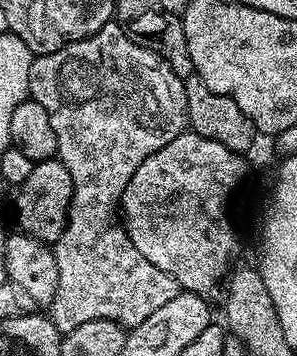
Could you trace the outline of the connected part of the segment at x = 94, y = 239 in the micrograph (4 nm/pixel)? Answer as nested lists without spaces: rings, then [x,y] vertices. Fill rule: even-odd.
[[[111,21],[105,23],[92,37],[69,43],[47,55],[34,55],[28,73],[28,85],[30,86],[29,98],[44,105],[48,118],[52,121],[52,129],[56,133],[56,145],[58,146],[57,158],[61,159],[72,177],[72,201],[70,202],[70,212],[66,217],[66,228],[64,233],[60,233],[57,243],[52,247],[56,257],[56,269],[60,269],[60,285],[56,285],[56,297],[50,302],[48,317],[54,322],[56,329],[63,333],[76,329],[78,325],[82,325],[89,319],[107,319],[118,323],[125,329],[140,325],[144,321],[148,321],[148,316],[151,313],[156,313],[156,309],[161,309],[167,301],[172,301],[172,297],[178,295],[180,288],[176,280],[168,277],[168,273],[164,273],[164,269],[156,269],[156,265],[152,265],[152,261],[147,261],[140,253],[140,249],[136,249],[136,245],[132,245],[119,215],[122,191],[128,185],[128,181],[132,181],[132,173],[136,173],[136,169],[153,151],[164,149],[164,145],[168,145],[168,141],[176,141],[176,137],[180,137],[183,131],[187,130],[190,118],[188,117],[186,84],[179,75],[172,73],[170,66],[155,51],[150,51],[146,47],[132,42],[122,32],[122,28],[118,26],[117,22]]]

